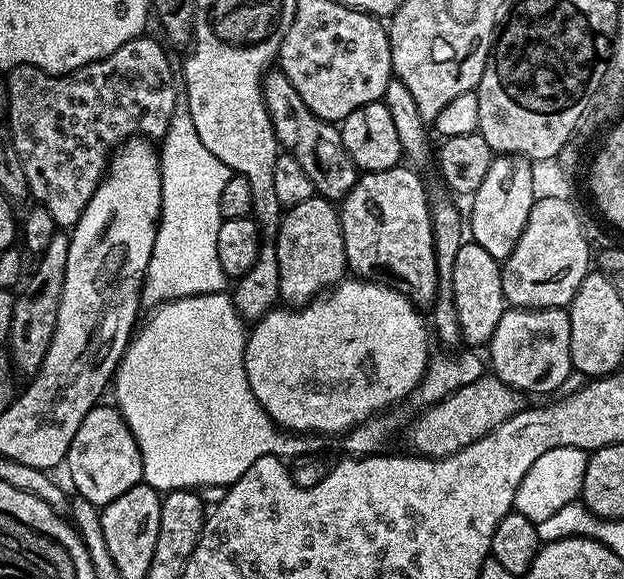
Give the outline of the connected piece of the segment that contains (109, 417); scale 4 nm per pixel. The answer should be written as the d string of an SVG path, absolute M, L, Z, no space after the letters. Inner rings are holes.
M100 402L93 410L89 410L89 414L85 414L85 422L81 422L67 451L66 468L71 475L74 491L97 506L113 502L113 498L121 498L125 490L141 483L141 452L118 408Z

